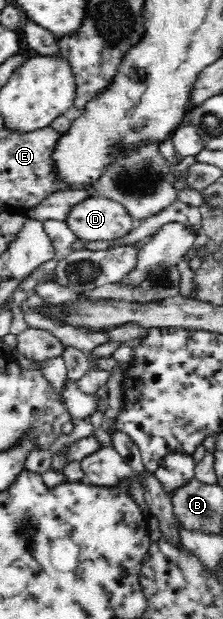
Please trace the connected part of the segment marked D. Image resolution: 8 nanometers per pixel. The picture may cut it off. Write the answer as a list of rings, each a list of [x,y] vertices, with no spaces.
[[[98,195],[76,203],[64,221],[76,239],[87,242],[124,237],[137,223],[122,204]]]

